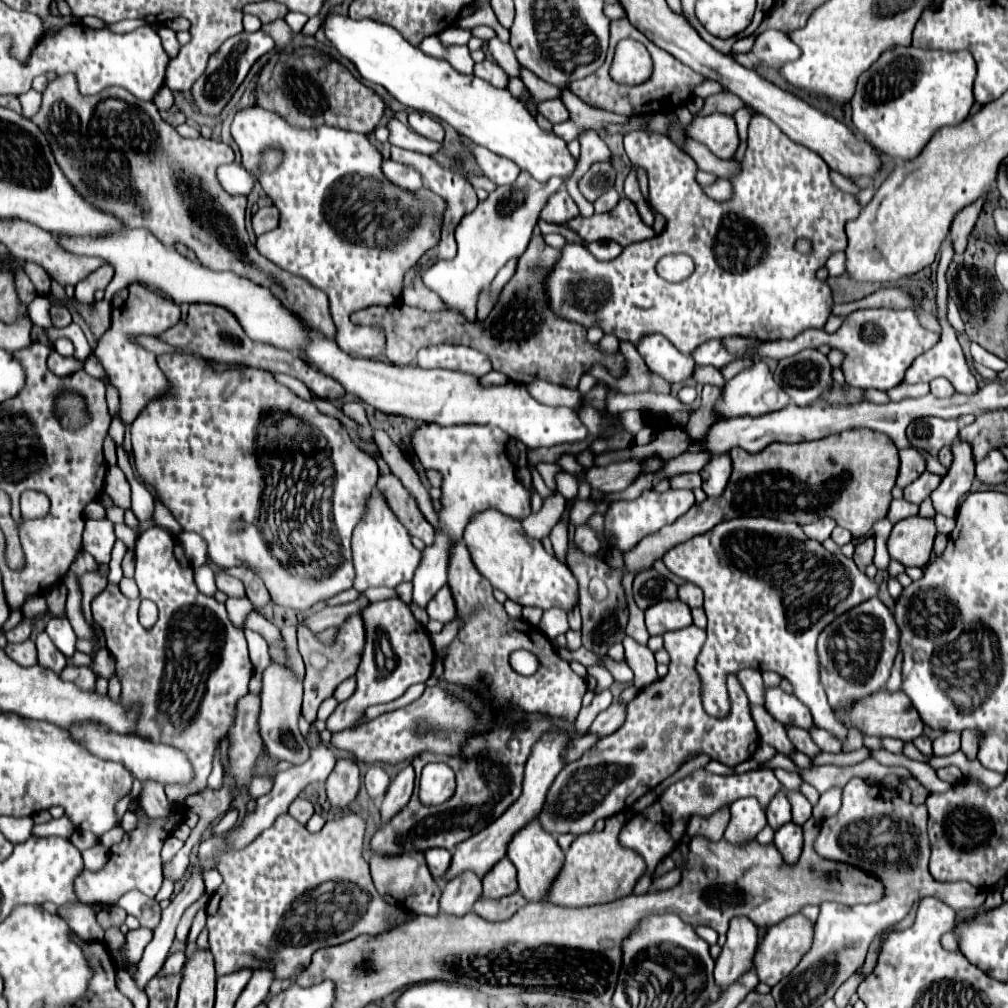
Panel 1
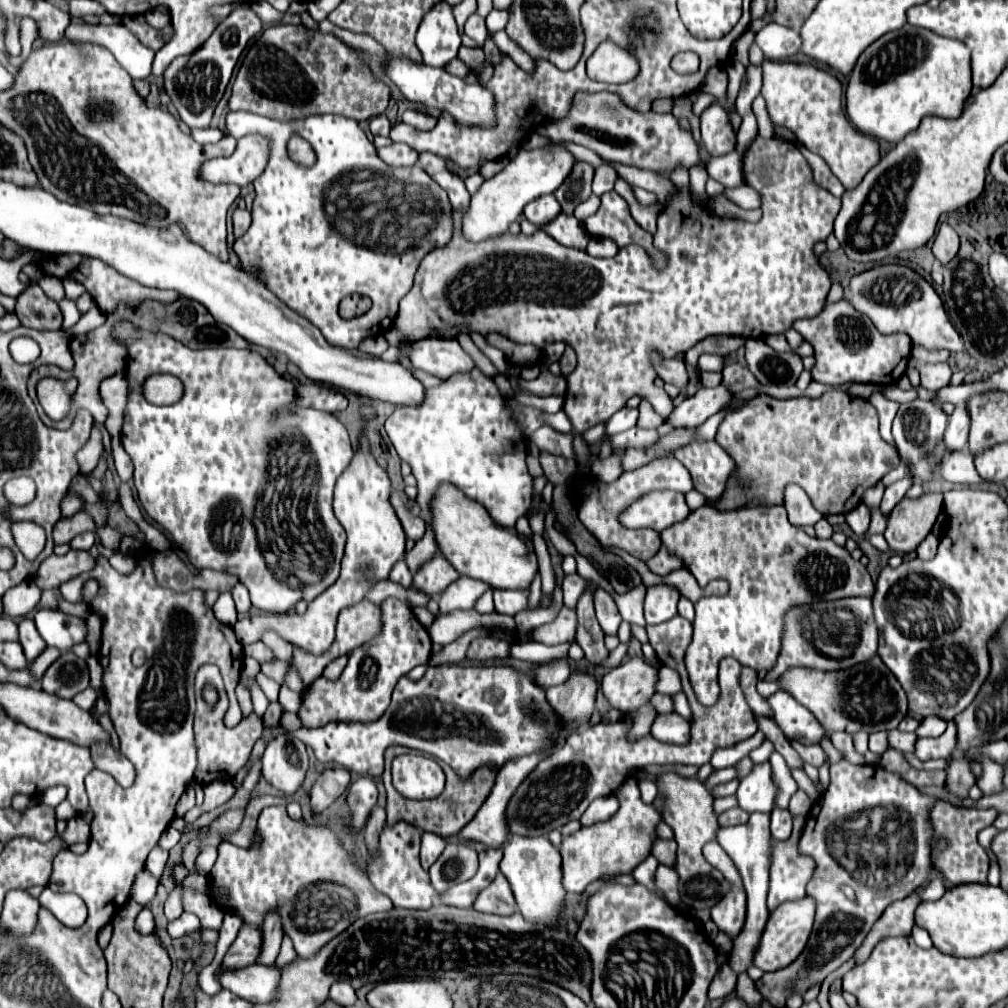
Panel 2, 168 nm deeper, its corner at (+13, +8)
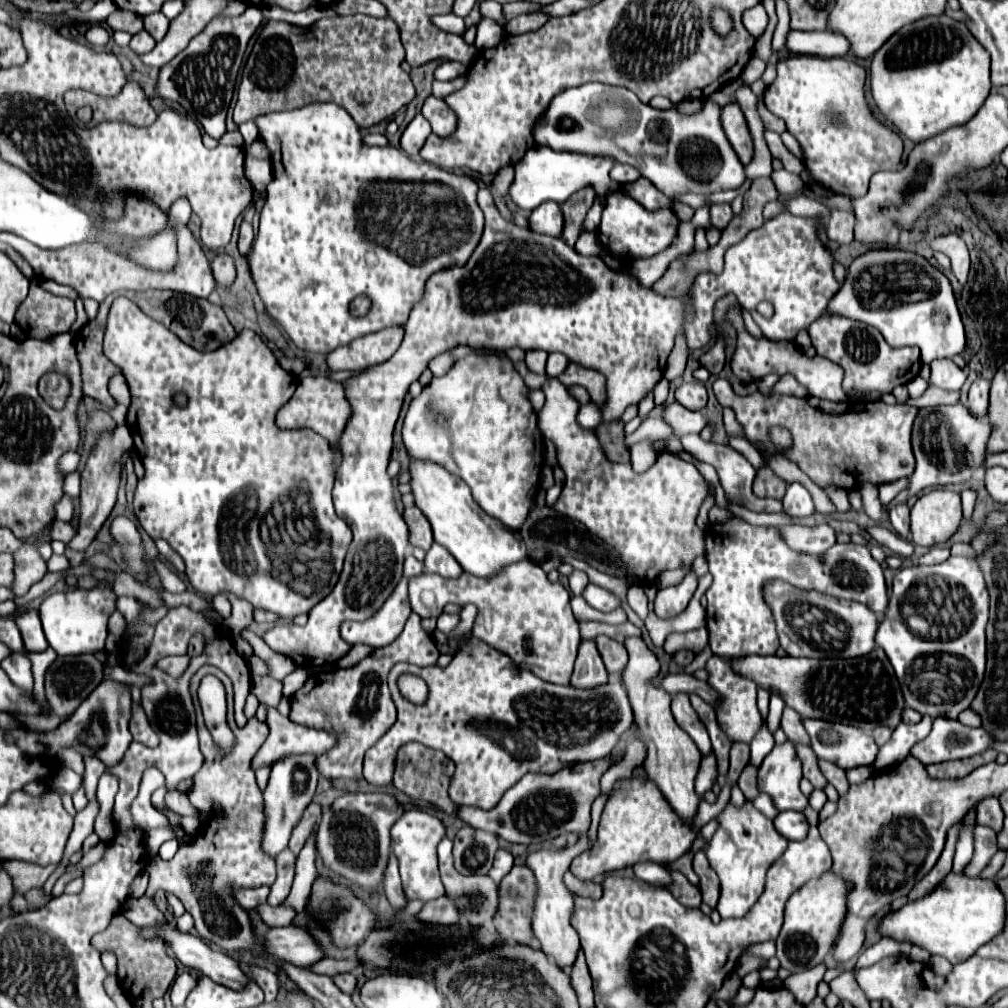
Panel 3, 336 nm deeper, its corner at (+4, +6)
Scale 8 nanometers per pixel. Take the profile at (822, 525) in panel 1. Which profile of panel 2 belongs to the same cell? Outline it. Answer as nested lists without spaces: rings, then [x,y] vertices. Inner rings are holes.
[[[787,485],[783,505],[789,513],[789,521],[797,527],[815,525],[823,517],[817,509],[813,509],[813,503],[809,501],[807,493],[799,485]]]

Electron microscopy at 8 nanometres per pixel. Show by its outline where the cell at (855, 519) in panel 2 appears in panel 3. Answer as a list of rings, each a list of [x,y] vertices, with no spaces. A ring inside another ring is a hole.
[[[898,479],[898,481],[894,481],[894,483],[884,483],[884,485],[880,485],[878,487],[878,491],[880,491],[880,503],[886,507],[886,505],[890,505],[890,501],[904,489],[908,485],[908,479]]]

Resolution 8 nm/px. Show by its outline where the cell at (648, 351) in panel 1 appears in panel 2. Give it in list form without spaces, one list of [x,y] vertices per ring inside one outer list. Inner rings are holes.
[[[677,357],[675,359],[655,359],[655,369],[665,383],[671,383],[671,385],[679,387],[681,391],[687,389],[689,375],[687,375],[685,363],[681,359],[677,359]]]

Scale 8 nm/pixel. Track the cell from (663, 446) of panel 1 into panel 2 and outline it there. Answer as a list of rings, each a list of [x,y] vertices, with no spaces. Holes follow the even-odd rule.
[[[719,385],[715,389],[705,389],[703,387],[693,397],[683,399],[683,403],[679,403],[673,409],[667,423],[673,425],[673,427],[699,427],[711,415],[721,411],[721,407],[725,403],[729,403],[731,397],[733,395],[727,389],[723,389],[723,385]]]

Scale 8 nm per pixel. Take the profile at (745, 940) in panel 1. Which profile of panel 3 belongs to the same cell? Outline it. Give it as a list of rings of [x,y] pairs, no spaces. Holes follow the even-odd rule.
[[[746,803],[742,809],[728,805],[720,815],[720,827],[714,833],[706,855],[712,869],[720,877],[720,901],[716,905],[722,919],[742,917],[758,901],[764,891],[764,877],[770,867],[786,849],[788,841],[774,829],[772,821],[758,813],[752,803]]]

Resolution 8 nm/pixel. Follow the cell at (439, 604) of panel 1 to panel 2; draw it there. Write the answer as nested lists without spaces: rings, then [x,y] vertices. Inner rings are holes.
[[[435,555],[417,569],[413,575],[413,585],[423,593],[431,593],[433,597],[443,593],[453,581],[457,581],[457,577],[459,573],[453,569],[453,565],[443,555]]]

